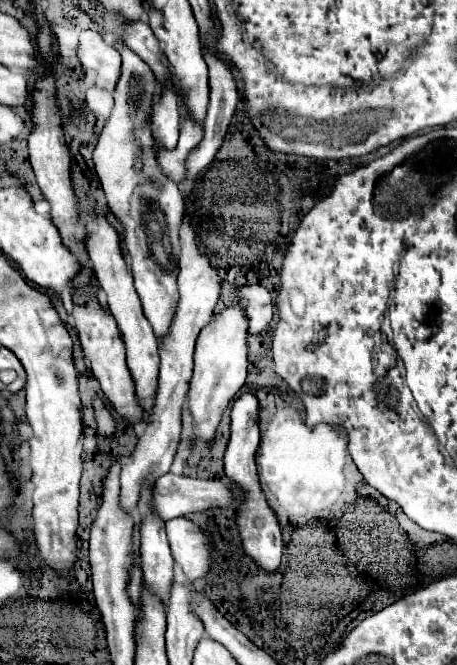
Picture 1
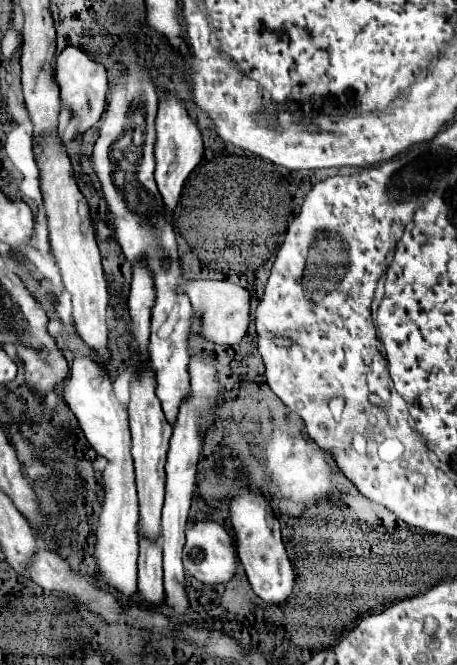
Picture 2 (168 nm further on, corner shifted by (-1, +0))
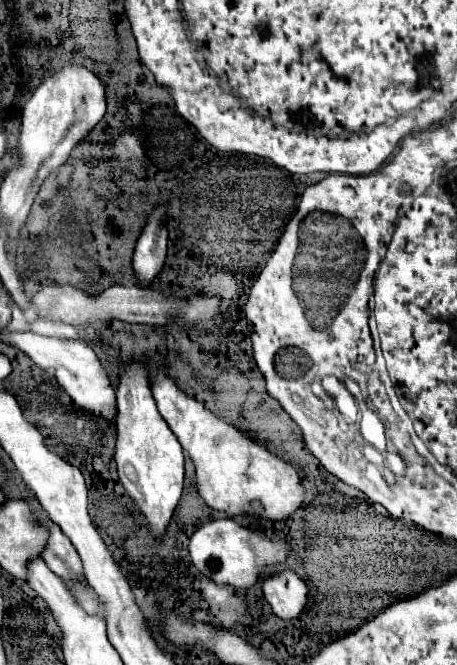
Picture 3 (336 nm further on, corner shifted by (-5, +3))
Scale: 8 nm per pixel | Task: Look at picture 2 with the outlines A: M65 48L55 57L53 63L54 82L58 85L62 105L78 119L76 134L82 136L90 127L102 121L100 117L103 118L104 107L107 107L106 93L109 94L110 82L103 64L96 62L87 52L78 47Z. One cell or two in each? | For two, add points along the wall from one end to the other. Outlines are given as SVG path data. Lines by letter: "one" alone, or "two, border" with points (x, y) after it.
A: one

